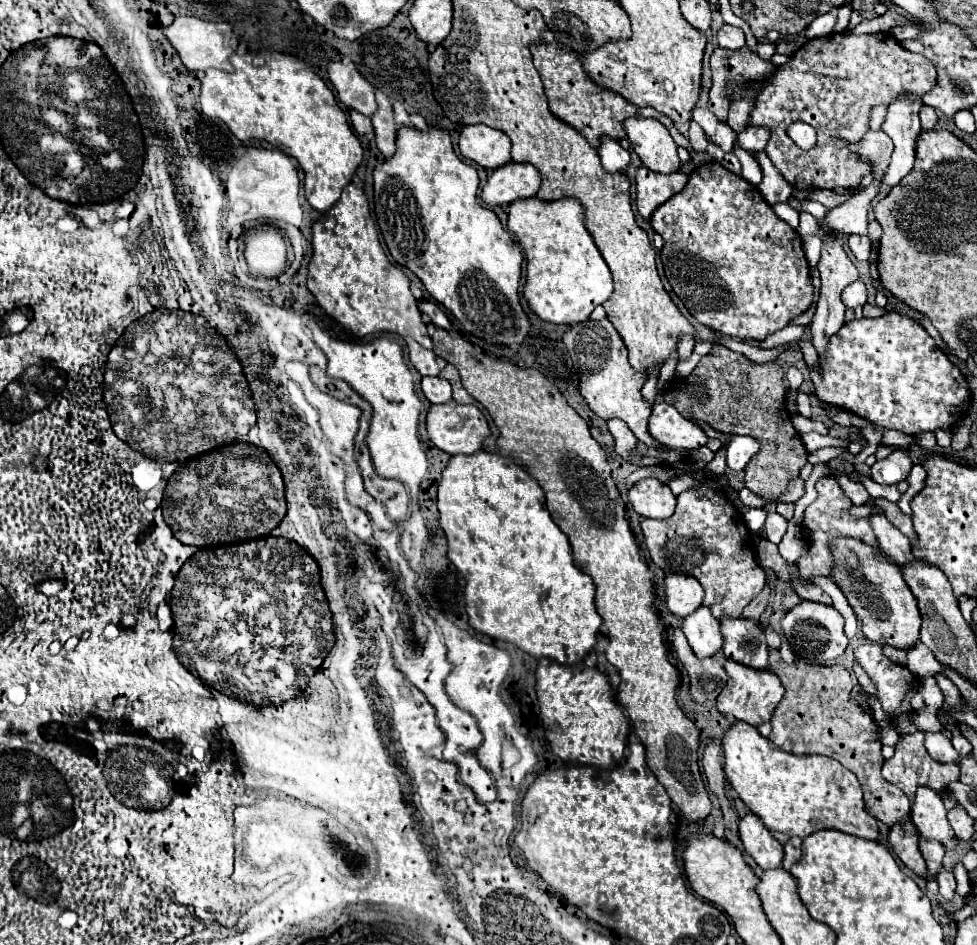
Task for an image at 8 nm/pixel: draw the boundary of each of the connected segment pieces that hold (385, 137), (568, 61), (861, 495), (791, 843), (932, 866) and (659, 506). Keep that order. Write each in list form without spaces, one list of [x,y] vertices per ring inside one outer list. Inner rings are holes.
[[[376,88],[376,102],[378,110],[372,114],[372,124],[374,124],[374,134],[376,134],[376,146],[380,152],[388,158],[396,150],[396,122],[392,118],[392,104],[388,96]]]
[[[538,42],[532,46],[532,58],[534,58],[536,70],[542,76],[552,114],[560,116],[560,120],[564,120],[570,126],[574,126],[576,130],[580,130],[594,148],[598,146],[598,140],[602,134],[608,134],[614,140],[626,138],[626,132],[622,128],[622,120],[626,120],[628,116],[636,116],[638,108],[634,104],[630,104],[628,100],[624,100],[622,96],[618,96],[616,92],[608,92],[608,90],[598,88],[584,74],[582,64],[574,52],[564,52],[556,44]]]
[[[838,474],[838,476],[834,476],[834,478],[836,478],[838,486],[844,490],[844,494],[848,494],[850,500],[852,500],[856,506],[858,506],[858,504],[864,504],[864,502],[868,500],[866,488],[864,488],[860,482],[854,482],[848,474]]]
[[[790,838],[784,844],[784,852],[786,852],[786,856],[784,856],[782,866],[784,866],[784,870],[790,870],[792,864],[802,856],[802,838]]]
[[[920,838],[920,852],[926,860],[926,868],[930,876],[938,876],[940,868],[942,868],[942,856],[944,856],[944,846],[934,842],[934,840],[924,840]]]
[[[656,478],[636,482],[630,488],[628,498],[634,510],[644,518],[670,518],[676,508],[676,496],[668,484],[662,484]]]

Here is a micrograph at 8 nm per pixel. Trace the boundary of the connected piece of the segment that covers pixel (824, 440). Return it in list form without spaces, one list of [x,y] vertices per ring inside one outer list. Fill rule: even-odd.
[[[810,432],[802,436],[802,441],[808,452],[814,452],[824,447],[838,447],[842,449],[848,449],[849,441],[835,439],[829,435],[823,436],[815,432]]]

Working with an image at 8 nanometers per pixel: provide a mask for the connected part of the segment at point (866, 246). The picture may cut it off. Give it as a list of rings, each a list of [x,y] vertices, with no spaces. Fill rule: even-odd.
[[[850,234],[848,236],[848,246],[852,250],[852,254],[858,258],[858,260],[868,260],[870,256],[870,238],[868,236],[858,236],[858,234]]]

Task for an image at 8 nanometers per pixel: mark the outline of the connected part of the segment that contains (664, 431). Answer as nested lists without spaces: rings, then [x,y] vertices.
[[[664,400],[654,402],[648,430],[654,440],[670,448],[694,450],[708,442],[708,436],[696,422],[684,418],[672,404]]]

